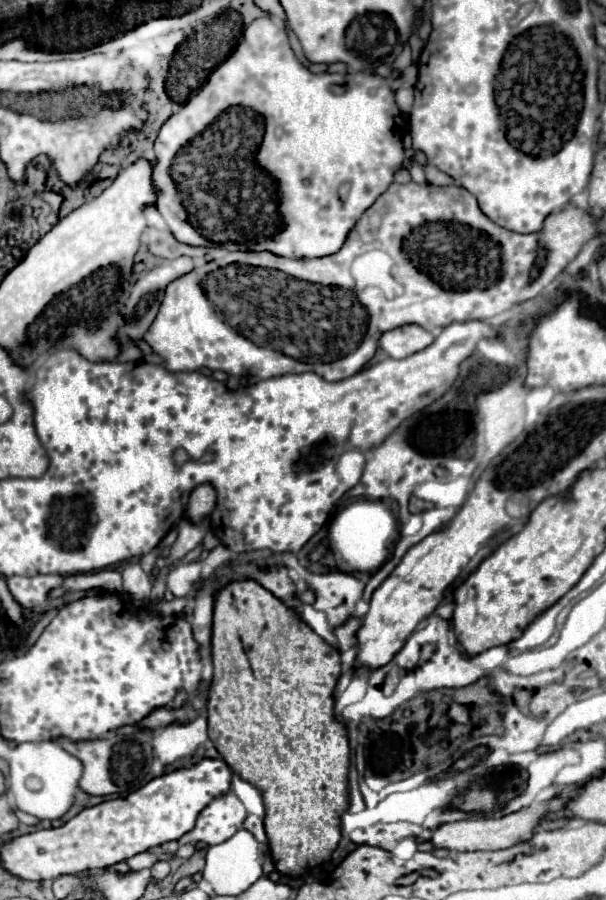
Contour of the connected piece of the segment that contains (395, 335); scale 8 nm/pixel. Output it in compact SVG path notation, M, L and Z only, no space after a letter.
M402 325L386 331L380 337L380 347L394 359L404 359L428 347L434 341L432 333L420 325Z

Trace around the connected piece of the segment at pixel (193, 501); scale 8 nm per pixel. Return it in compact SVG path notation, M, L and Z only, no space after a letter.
M202 483L202 485L198 485L190 493L190 501L188 501L186 515L192 521L200 521L206 515L210 515L214 507L216 507L216 489L210 483Z

